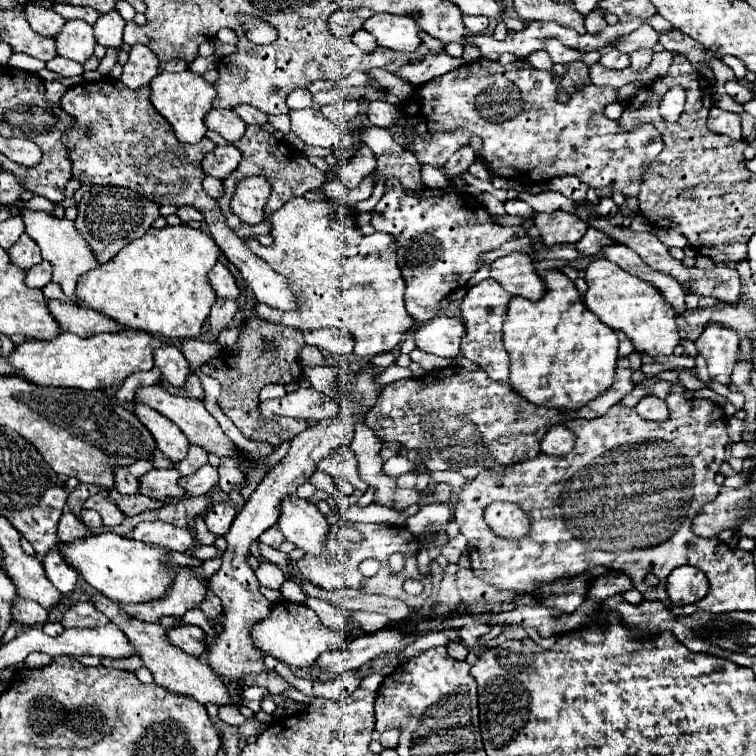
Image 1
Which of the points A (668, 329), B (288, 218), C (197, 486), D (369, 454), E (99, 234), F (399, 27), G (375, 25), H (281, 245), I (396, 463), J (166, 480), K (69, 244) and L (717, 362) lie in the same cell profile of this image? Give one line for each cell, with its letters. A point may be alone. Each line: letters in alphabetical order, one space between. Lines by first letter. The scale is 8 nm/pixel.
A
B H
C
D
E
F G
I
J
K
L

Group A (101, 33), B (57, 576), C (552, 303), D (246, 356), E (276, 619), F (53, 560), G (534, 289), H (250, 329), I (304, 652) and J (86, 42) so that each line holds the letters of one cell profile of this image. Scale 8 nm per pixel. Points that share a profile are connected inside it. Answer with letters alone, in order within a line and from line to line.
A
B F
C
D H
E I
G
J

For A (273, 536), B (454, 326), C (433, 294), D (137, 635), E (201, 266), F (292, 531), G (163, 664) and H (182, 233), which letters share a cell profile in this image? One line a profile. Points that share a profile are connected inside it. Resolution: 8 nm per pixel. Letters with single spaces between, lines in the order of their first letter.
A
B
C
D G
E H
F

